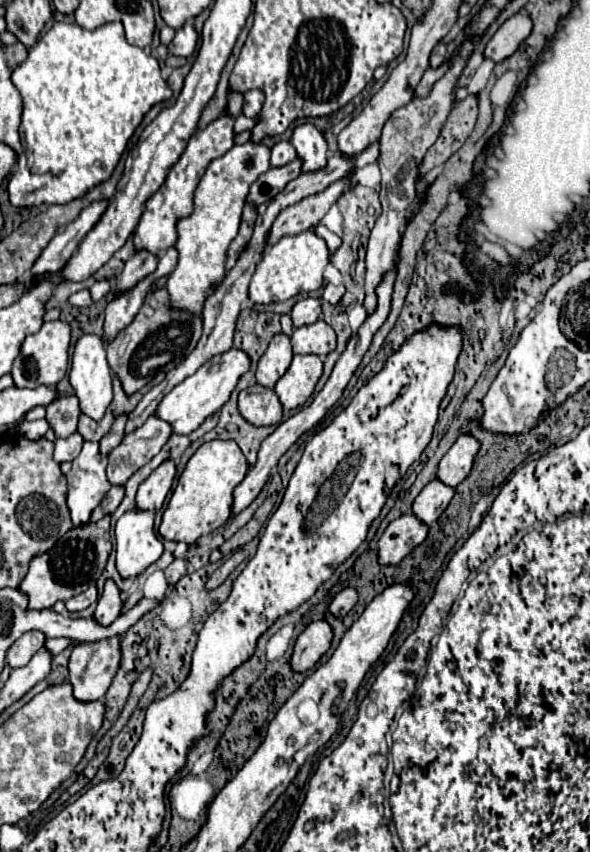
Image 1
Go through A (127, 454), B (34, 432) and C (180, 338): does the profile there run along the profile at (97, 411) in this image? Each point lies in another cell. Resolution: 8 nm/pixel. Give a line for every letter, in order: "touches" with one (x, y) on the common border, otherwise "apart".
A: apart
B: apart
C: touches (107, 359)

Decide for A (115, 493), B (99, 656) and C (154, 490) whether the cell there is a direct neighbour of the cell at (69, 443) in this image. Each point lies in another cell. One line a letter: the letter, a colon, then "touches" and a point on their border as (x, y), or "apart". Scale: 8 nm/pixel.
A: apart
B: apart
C: apart

